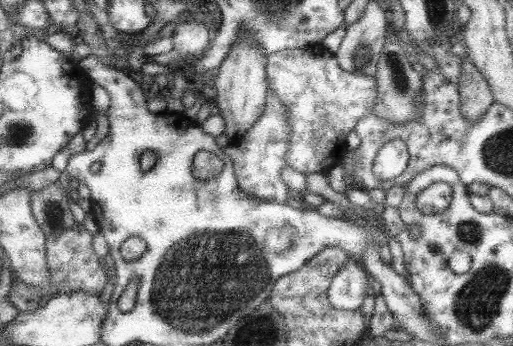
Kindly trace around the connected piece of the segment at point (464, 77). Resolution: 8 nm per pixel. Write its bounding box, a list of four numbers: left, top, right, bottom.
[457,57,493,122]

